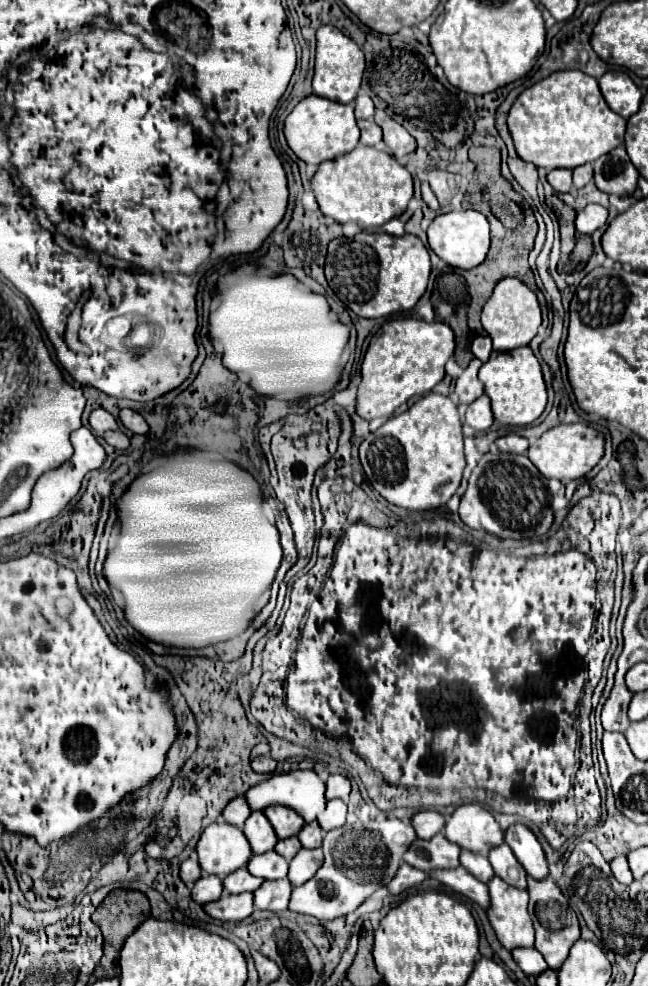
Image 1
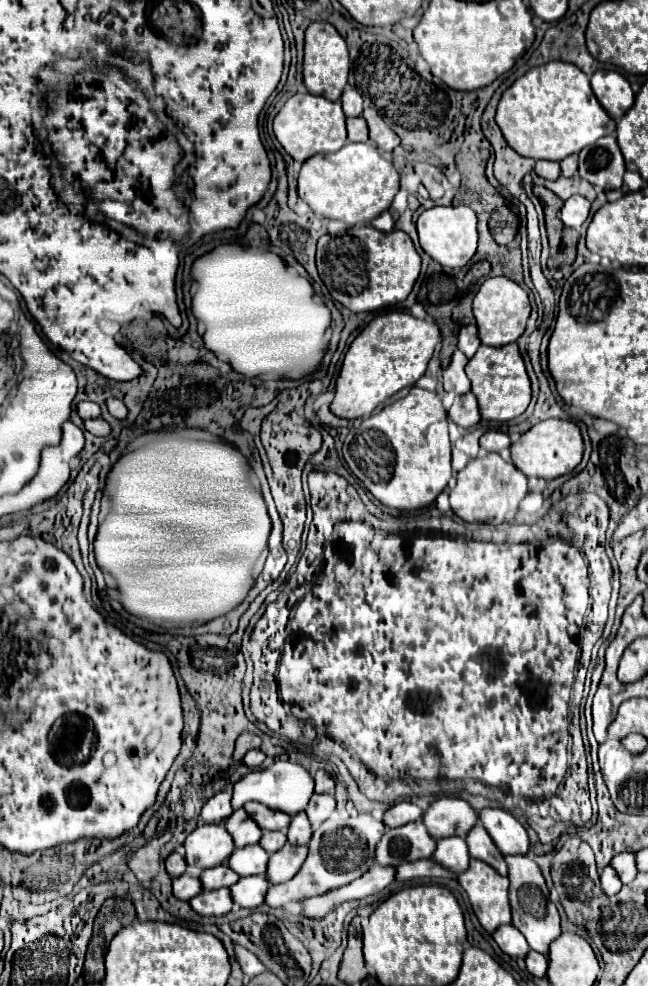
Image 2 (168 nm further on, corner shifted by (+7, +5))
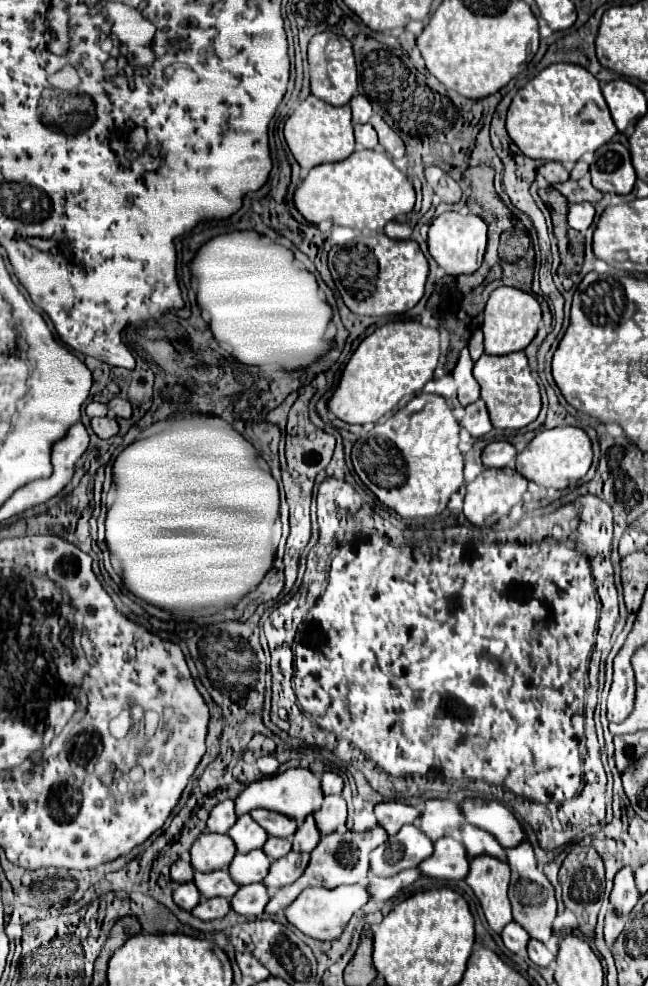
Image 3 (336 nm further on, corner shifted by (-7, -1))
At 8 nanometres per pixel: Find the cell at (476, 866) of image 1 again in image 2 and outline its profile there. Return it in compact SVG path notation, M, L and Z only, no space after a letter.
M460 837L440 839L438 847L436 847L436 853L432 855L432 859L436 859L436 863L440 863L442 867L446 867L448 871L454 871L456 875L460 875L462 871L468 869L468 863L470 863L468 845Z

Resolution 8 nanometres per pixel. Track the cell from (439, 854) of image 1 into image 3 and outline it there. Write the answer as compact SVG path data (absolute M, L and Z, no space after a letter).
M404 825L370 853L370 871L378 877L392 877L404 869L418 867L432 851L432 841L416 825Z

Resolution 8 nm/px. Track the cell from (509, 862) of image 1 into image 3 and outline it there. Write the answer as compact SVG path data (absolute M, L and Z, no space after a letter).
M464 825L462 827L462 843L466 845L468 857L488 853L492 857L498 857L498 859L506 861L504 847L498 845L498 841L490 833L486 833L486 831L482 831L482 829L474 827L474 825Z

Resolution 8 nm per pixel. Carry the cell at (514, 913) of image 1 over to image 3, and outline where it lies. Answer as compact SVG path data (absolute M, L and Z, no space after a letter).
M472 857L470 873L464 881L472 887L474 895L480 901L484 917L494 933L500 933L504 925L512 921L512 907L508 901L508 883L510 867L496 857Z

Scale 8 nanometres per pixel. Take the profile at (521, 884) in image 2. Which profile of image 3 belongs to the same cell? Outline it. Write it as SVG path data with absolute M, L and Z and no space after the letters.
M524 841L524 845L516 845L514 849L506 849L508 865L510 865L510 889L508 897L512 903L512 917L516 923L520 923L530 937L546 943L552 935L552 921L556 917L556 897L554 887L546 879L546 875L538 869L532 845Z

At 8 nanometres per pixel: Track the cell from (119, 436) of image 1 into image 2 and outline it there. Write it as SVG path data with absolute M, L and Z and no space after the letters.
M98 417L98 419L90 419L90 421L84 421L84 427L86 427L86 431L90 431L92 435L96 435L96 437L108 437L110 435L110 425L102 419L102 417Z

